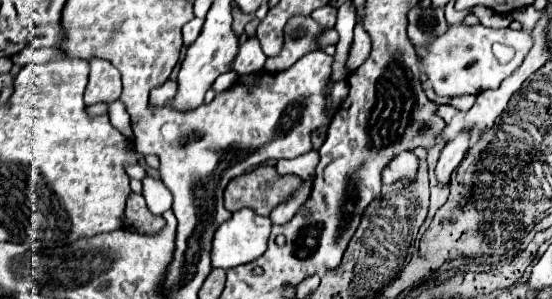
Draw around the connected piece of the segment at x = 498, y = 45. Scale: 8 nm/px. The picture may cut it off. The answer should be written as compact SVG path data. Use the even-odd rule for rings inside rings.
M450 25L450 29L436 37L434 43L420 53L424 73L438 95L478 95L484 89L494 89L502 83L514 69L520 67L522 59L532 47L532 33L520 29L488 29L484 25Z

